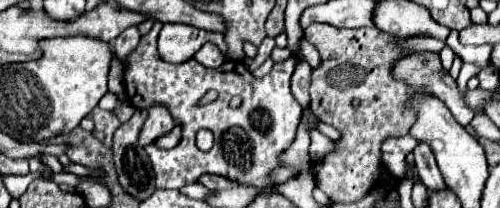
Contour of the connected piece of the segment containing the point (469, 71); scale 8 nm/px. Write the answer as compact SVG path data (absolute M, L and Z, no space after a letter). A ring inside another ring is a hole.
M464 62L456 80L457 87L465 91L469 79L477 75L480 71L480 67L474 63Z

